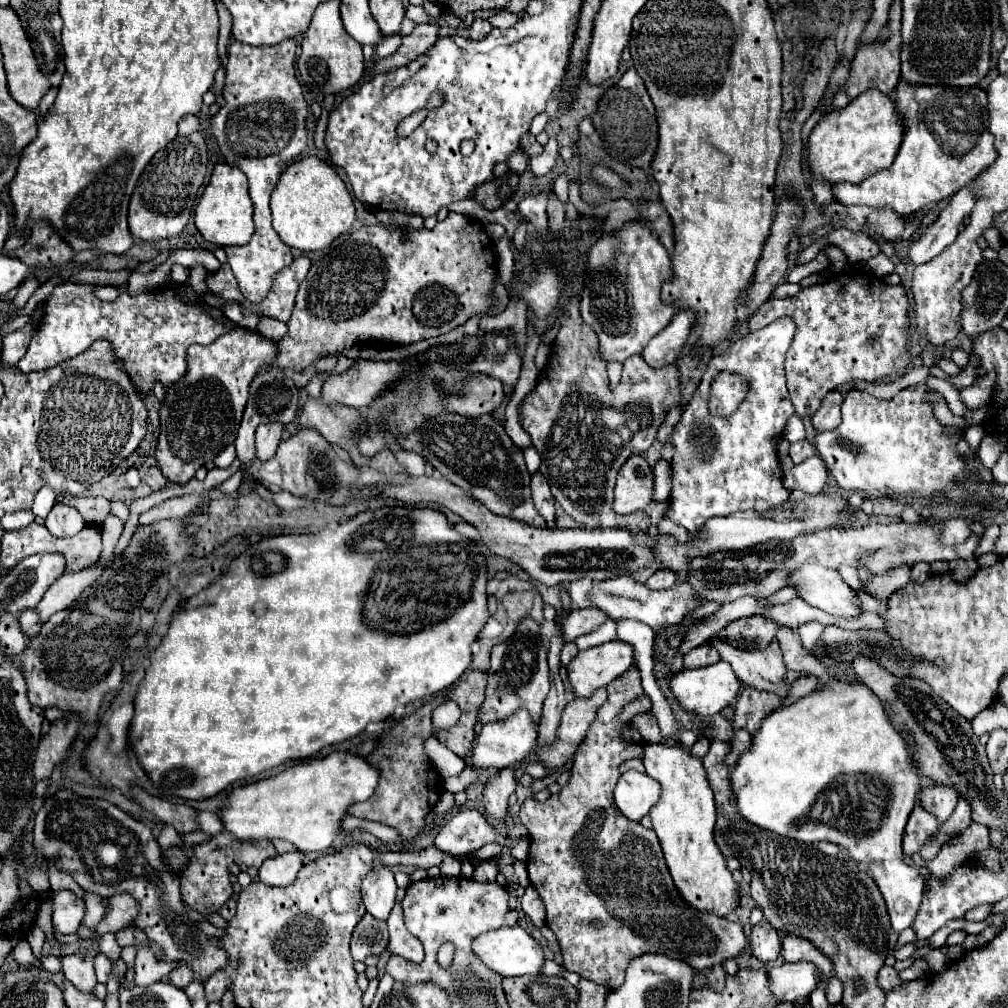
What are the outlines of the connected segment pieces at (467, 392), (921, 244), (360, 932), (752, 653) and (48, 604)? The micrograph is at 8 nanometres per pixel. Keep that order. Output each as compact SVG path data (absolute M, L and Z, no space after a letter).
M474 376L464 386L462 398L450 398L448 410L462 414L462 416L482 416L488 412L494 412L504 402L504 384L500 380L494 380L492 376Z
M970 182L966 188L960 188L954 196L950 196L948 206L940 212L938 220L926 228L920 240L914 240L910 248L910 258L914 264L924 264L938 256L948 244L952 244L958 236L958 230L966 216L974 210L978 200L978 182Z
M364 914L352 934L352 958L362 962L368 956L380 956L386 950L386 932L386 922Z
M712 636L708 644L720 652L722 660L732 666L732 670L744 684L758 690L774 692L782 700L790 696L792 686L786 684L788 670L782 658L780 644L776 640L768 648L762 648L762 650L740 650L726 644L718 636Z
M108 562L106 564L92 564L92 566L88 566L82 572L60 576L46 590L46 594L42 596L40 604L36 606L36 612L40 616L40 622L46 622L52 614L60 612L62 608L68 608L84 592L84 588L88 588L100 576L100 572L106 566L108 566Z

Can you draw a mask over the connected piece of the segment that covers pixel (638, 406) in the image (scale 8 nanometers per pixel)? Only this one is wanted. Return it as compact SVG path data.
M570 300L562 308L560 330L552 344L550 360L546 368L542 370L542 374L538 376L536 388L524 398L524 404L520 410L522 428L528 432L534 448L538 450L542 458L540 472L548 480L552 496L562 506L562 510L566 510L576 522L580 522L586 528L640 530L642 512L634 512L630 516L618 516L612 510L612 498L614 498L612 490L614 490L616 474L622 468L624 460L628 460L628 456L642 454L652 446L652 442L656 440L656 432L662 420L666 418L668 410L678 406L682 400L680 378L678 378L680 370L676 364L654 370L646 366L640 356L632 356L630 362L632 362L632 368L626 366L630 374L622 374L622 380L616 386L612 386L606 374L606 362L598 354L598 336L582 320L578 300Z

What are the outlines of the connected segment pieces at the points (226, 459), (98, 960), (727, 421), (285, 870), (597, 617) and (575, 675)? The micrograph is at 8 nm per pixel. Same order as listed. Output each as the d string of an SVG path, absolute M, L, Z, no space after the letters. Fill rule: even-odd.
M230 444L230 446L226 446L226 448L214 458L214 464L216 464L216 468L228 468L234 458L236 458L236 448Z
M98 954L94 959L96 977L99 983L106 984L112 970L112 961L104 954Z
M778 318L766 328L734 340L720 354L712 356L692 400L686 404L670 442L674 444L674 482L666 518L684 526L690 534L712 516L728 516L738 510L768 510L788 500L790 492L782 484L776 442L784 432L788 418L794 414L786 380L784 360L792 344L796 324L790 318ZM718 370L736 370L748 384L750 392L740 408L728 418L716 418L708 412L708 390Z
M300 852L280 854L278 858L268 858L260 866L254 880L262 882L262 884L270 884L270 886L288 886L296 878L300 868L302 868L302 854Z
M584 608L584 610L572 610L566 618L562 618L562 640L574 642L578 636L588 634L596 630L600 624L606 622L606 612L598 608Z
M620 640L604 642L600 646L578 652L566 666L568 682L576 698L590 698L598 688L608 686L622 676L634 662L632 646Z

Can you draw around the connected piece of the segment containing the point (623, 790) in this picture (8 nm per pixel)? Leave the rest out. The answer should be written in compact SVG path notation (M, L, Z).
M628 770L620 776L614 790L616 806L630 820L640 820L660 798L660 784L636 770Z

